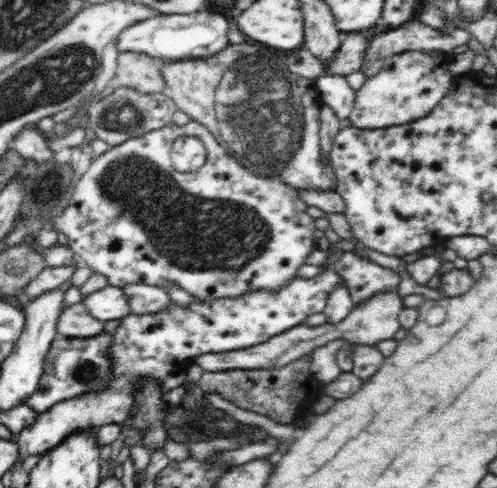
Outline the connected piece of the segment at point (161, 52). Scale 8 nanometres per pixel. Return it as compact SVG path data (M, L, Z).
M210 11L192 14L156 14L124 28L116 40L121 52L144 53L159 59L163 64L187 59L208 59L231 44L228 39L228 20Z

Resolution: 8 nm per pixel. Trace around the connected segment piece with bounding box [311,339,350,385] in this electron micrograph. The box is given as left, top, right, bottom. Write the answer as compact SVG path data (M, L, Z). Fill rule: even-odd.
M336 339L312 351L311 371L317 382L325 385L340 376L342 371L336 363L336 352L349 344L346 339Z

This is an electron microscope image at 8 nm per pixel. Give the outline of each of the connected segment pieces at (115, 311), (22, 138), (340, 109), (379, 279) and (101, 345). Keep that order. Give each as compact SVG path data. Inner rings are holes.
M106 285L92 294L86 294L81 302L86 305L88 311L100 321L124 319L130 314L130 305L121 288Z
M35 127L24 128L14 138L14 150L25 159L34 160L38 164L46 164L54 160L53 149L49 146L46 136Z
M325 75L318 78L312 86L321 94L322 104L330 106L339 120L350 117L356 101L356 91L350 88L346 77Z
M344 251L332 268L345 280L354 306L376 293L397 289L400 282L400 275L395 271L370 261L366 256L359 258L352 251Z
M57 333L44 358L44 374L40 376L38 388L36 392L32 392L32 396L28 396L26 404L37 413L42 413L62 400L70 400L80 394L108 388L112 380L112 361L108 358L110 346L112 346L112 335L107 333L88 338L72 338Z

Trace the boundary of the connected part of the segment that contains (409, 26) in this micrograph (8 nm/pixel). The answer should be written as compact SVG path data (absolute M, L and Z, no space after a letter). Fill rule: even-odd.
M412 20L400 27L392 28L389 31L378 33L378 35L369 42L364 63L361 72L364 73L366 79L376 76L381 70L380 63L390 56L401 54L407 51L438 51L446 57L451 57L454 48L469 45L473 39L473 35L464 30L452 30L452 32L442 33L438 29L434 29L420 20Z

